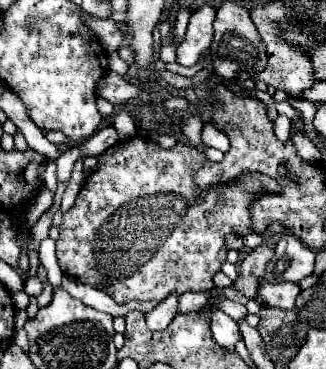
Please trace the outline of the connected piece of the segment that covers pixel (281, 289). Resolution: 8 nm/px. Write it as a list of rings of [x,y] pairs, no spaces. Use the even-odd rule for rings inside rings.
[[[259,282],[259,294],[265,300],[265,306],[277,306],[283,310],[291,310],[295,306],[295,298],[299,296],[301,288],[299,284],[269,284],[269,282]]]

